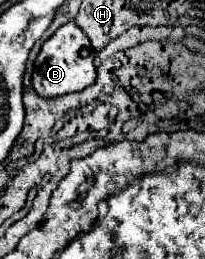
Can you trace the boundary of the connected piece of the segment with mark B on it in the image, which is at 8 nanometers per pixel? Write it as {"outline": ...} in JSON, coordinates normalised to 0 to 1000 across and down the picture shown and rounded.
{"outline":[[[322,89],[302,97],[195,189],[185,228],[166,243],[166,282],[156,282],[156,344],[224,382],[302,375],[332,359],[371,359],[420,344],[468,313],[468,259],[459,259],[459,220],[449,189],[429,220],[390,212],[390,189],[439,189],[439,151],[390,120],[371,89]]]}

